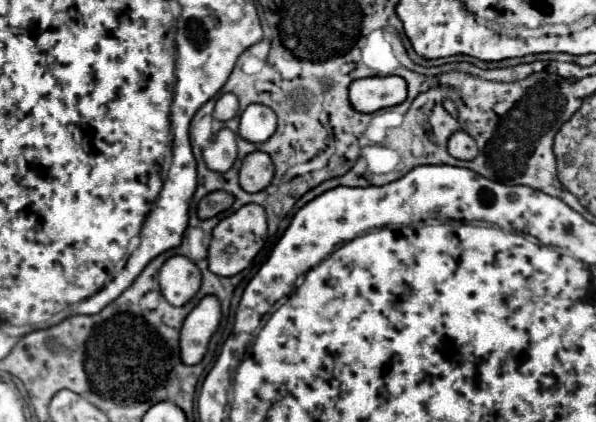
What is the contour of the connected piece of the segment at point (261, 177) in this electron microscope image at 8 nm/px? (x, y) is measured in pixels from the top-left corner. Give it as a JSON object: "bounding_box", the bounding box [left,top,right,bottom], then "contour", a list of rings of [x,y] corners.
{"bounding_box":[239,152,273,192],"contour":[[[251,152],[239,170],[239,184],[245,192],[261,192],[271,184],[273,162],[265,152]]]}

